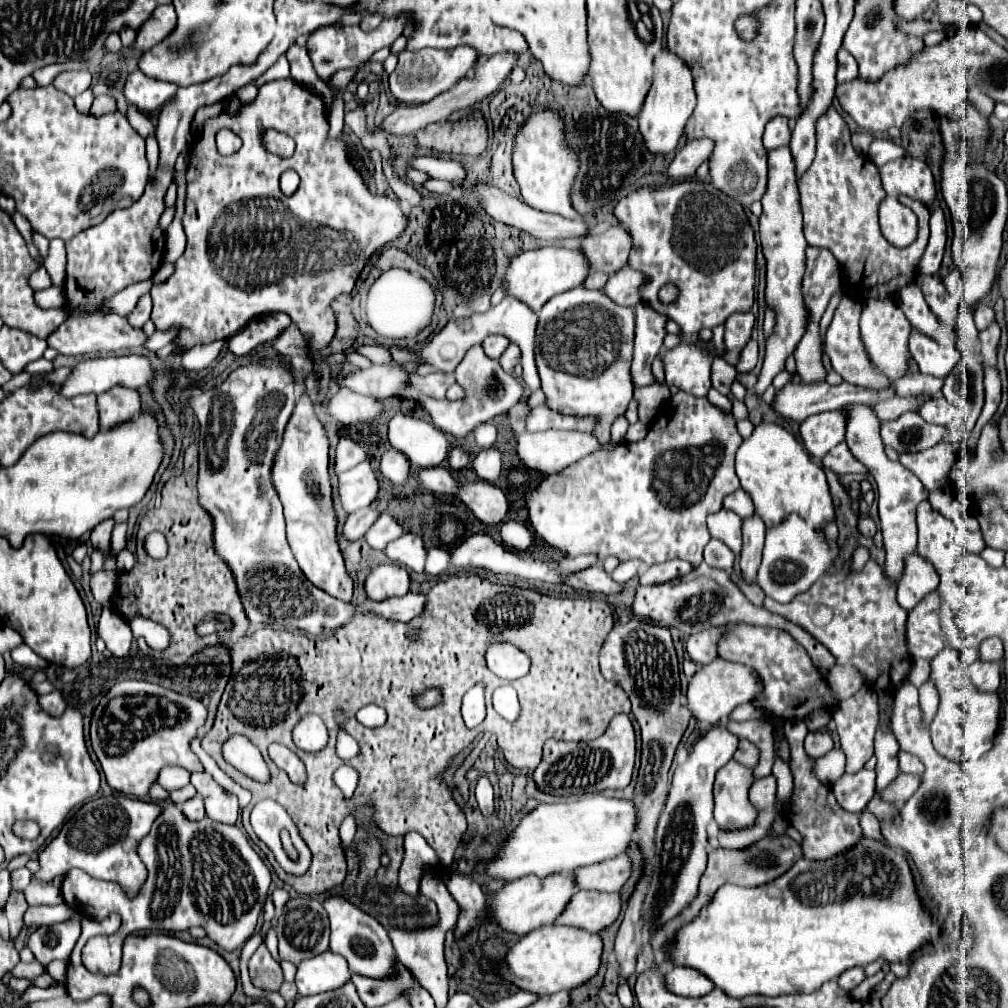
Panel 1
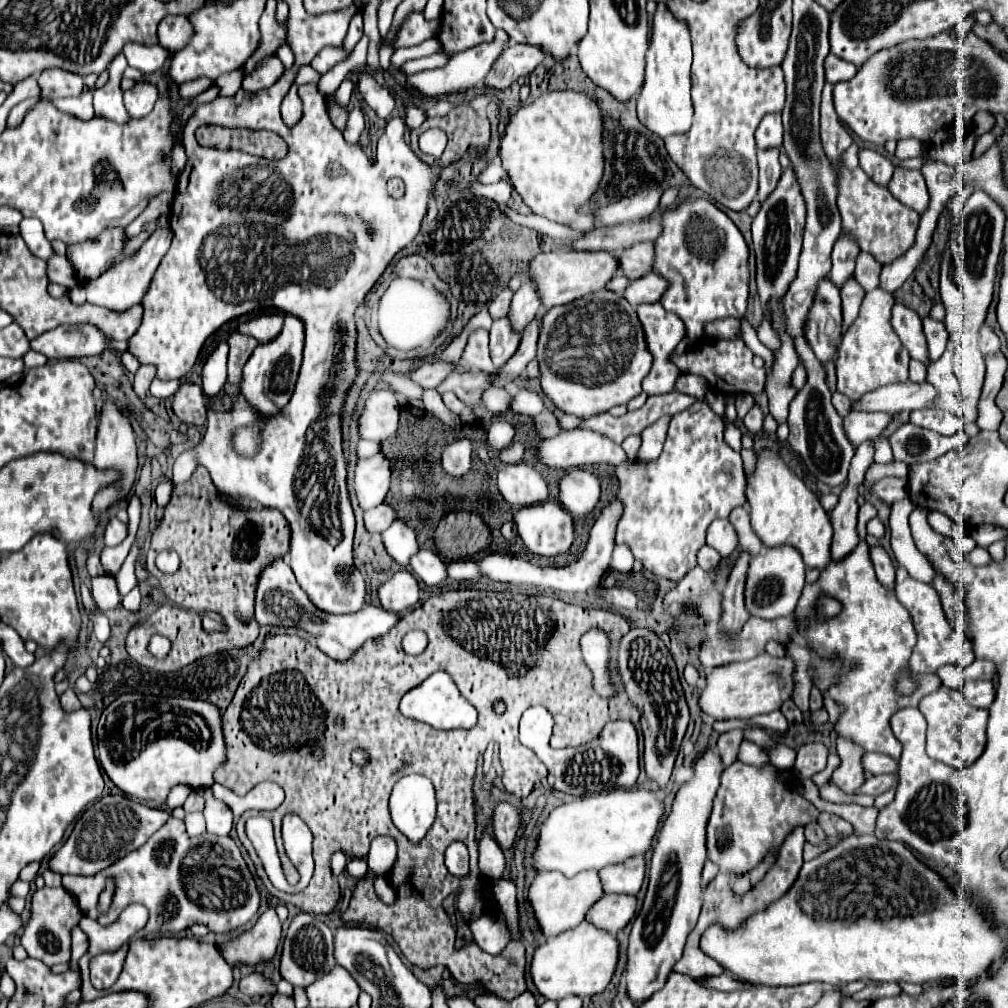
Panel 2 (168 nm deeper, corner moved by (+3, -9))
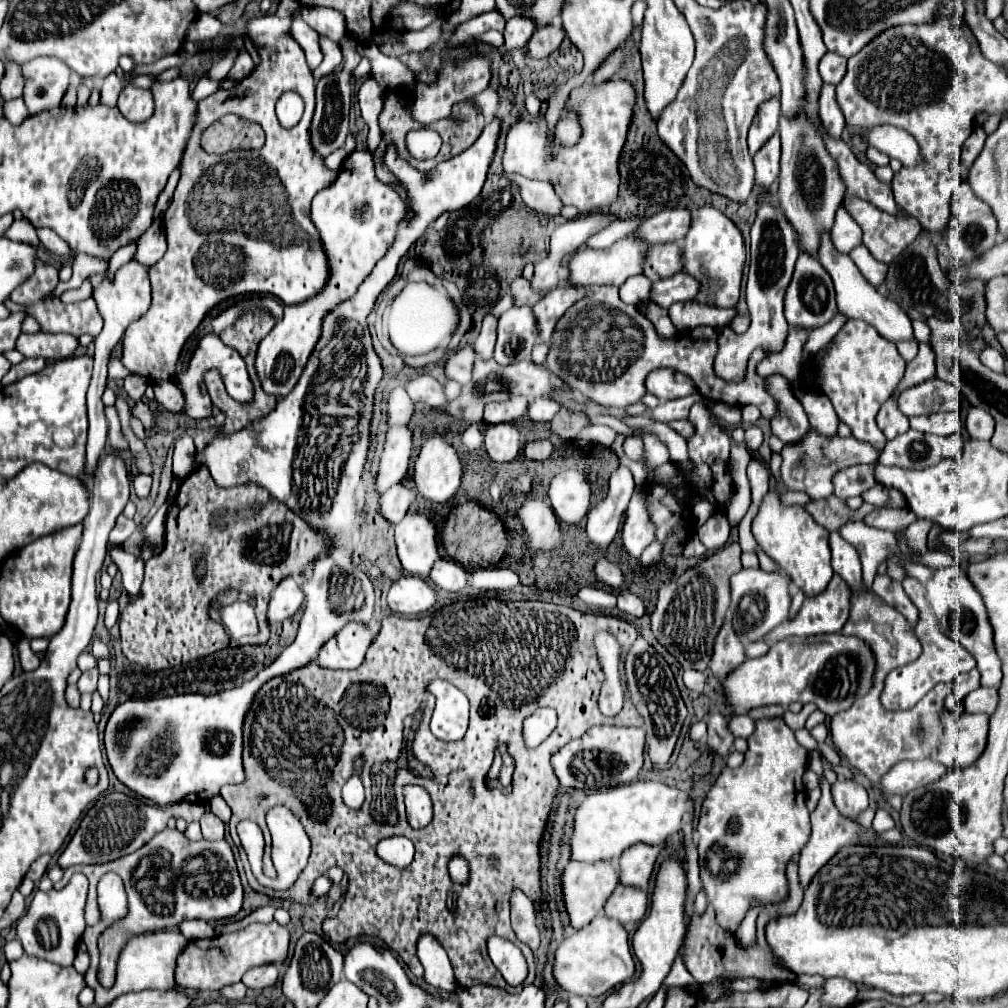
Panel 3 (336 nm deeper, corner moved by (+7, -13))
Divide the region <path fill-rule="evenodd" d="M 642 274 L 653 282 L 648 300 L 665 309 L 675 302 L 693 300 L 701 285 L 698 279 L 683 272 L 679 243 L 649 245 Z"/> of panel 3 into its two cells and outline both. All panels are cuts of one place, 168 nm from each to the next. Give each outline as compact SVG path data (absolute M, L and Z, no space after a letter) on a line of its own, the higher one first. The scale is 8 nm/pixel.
M679 243L649 245L643 258L642 274L656 282L683 271L683 258Z
M677 272L652 283L648 300L669 309L675 302L684 302L693 300L700 289L701 282L698 279L691 277L685 272Z

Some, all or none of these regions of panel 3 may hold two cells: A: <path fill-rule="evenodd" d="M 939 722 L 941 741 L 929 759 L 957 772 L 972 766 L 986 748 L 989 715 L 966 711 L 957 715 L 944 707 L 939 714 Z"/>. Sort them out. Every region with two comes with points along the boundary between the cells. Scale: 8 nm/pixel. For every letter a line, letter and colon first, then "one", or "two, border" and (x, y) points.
A: one

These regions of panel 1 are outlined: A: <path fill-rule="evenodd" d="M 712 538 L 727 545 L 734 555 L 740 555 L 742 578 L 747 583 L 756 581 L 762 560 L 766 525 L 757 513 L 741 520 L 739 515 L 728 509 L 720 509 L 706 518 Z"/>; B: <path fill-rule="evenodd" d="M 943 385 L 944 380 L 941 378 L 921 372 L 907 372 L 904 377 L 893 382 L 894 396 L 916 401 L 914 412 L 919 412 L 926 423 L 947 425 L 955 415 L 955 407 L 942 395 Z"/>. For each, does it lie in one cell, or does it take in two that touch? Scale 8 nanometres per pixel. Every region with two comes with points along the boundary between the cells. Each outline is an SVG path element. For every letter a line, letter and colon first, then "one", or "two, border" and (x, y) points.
A: two, border (742, 520), (741, 537), (740, 554)
B: two, border (941, 394), (939, 393), (927, 400), (920, 407), (919, 411)

